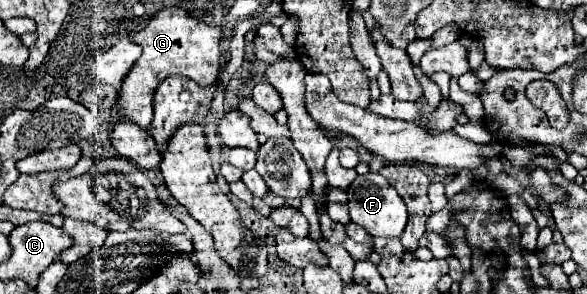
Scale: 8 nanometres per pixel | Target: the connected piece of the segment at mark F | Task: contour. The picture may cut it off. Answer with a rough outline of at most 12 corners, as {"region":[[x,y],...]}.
{"region":[[382,177],[346,189],[350,219],[372,237],[398,237],[406,205]]}

